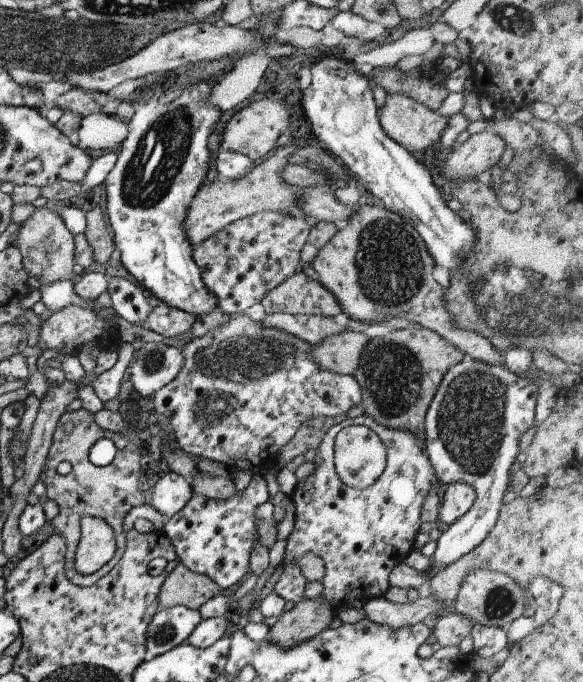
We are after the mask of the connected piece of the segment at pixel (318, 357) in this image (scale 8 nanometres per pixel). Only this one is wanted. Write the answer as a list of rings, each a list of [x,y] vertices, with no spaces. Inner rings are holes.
[[[351,331],[328,336],[310,352],[312,360],[322,368],[340,375],[354,375],[359,368],[362,350],[368,344],[366,333]]]

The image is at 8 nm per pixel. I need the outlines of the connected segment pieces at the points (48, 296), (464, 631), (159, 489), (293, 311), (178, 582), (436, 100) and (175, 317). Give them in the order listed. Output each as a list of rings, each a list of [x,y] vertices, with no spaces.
[[[56,280],[52,284],[42,284],[40,286],[41,299],[46,309],[52,313],[58,312],[68,306],[84,306],[90,310],[100,307],[96,301],[82,300],[74,294],[74,284],[70,280]]]
[[[449,610],[436,622],[432,634],[441,647],[459,646],[471,634],[473,626],[466,616]]]
[[[169,471],[166,476],[160,477],[154,488],[151,488],[147,503],[164,518],[169,519],[176,512],[180,512],[193,495],[190,481]]]
[[[298,271],[294,276],[284,280],[279,286],[270,290],[260,303],[261,315],[290,314],[290,315],[317,315],[342,319],[342,308],[336,296],[330,290],[324,289],[317,281],[308,280],[306,274]]]
[[[179,562],[160,590],[159,609],[183,605],[191,610],[199,610],[208,600],[221,594],[220,586],[212,578],[191,572]]]
[[[422,63],[416,65],[409,73],[396,68],[375,68],[367,79],[381,87],[386,94],[406,94],[412,100],[421,103],[430,110],[438,110],[450,92],[445,86],[448,74],[444,73],[436,63]]]
[[[161,304],[148,314],[146,327],[164,337],[180,337],[191,330],[196,318],[188,312]]]

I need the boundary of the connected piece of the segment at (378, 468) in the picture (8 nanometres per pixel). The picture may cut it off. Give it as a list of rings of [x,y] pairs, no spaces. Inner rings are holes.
[[[351,425],[336,436],[333,447],[335,470],[339,478],[351,488],[364,490],[372,486],[386,468],[386,448],[382,440],[369,428],[363,425]]]

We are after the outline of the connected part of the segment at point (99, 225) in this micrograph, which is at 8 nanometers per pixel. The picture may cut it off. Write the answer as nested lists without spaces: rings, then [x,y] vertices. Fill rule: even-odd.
[[[100,207],[94,208],[86,213],[87,226],[86,236],[88,245],[94,252],[94,260],[100,264],[108,262],[115,250],[115,244],[112,236],[108,231],[109,226],[106,225],[104,212]]]

